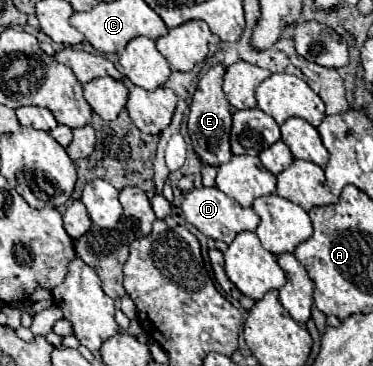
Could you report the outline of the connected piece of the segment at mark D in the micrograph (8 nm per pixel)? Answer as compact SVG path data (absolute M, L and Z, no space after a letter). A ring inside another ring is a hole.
M195 188L191 192L185 194L185 200L181 204L183 216L189 224L193 224L199 232L203 232L205 236L213 238L213 240L223 240L225 244L231 244L231 240L243 232L243 230L255 230L257 228L257 214L253 212L253 208L241 208L237 206L229 196L225 196L219 188Z

